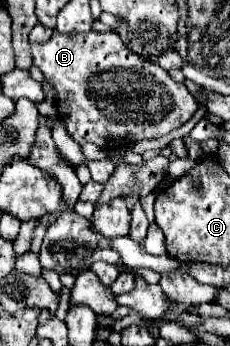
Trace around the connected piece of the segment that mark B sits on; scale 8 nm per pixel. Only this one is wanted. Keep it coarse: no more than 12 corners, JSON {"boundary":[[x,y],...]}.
{"boundary":[[116,32],[32,46],[82,146],[162,138],[196,98]]}

